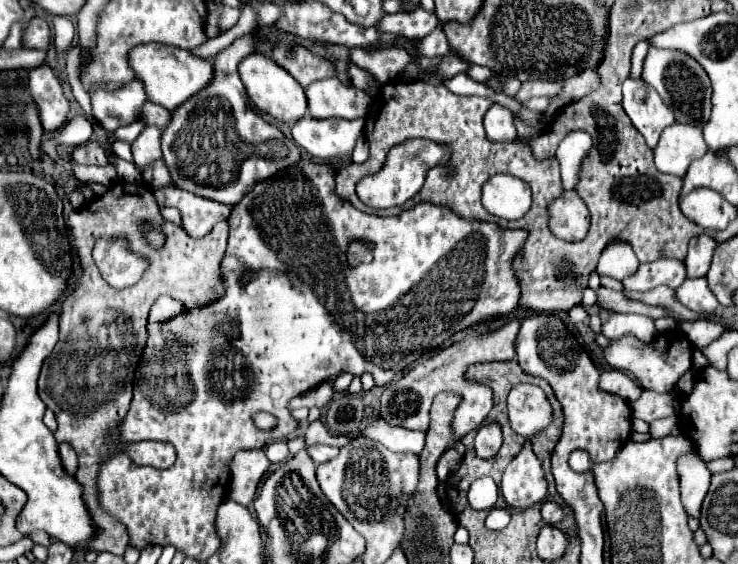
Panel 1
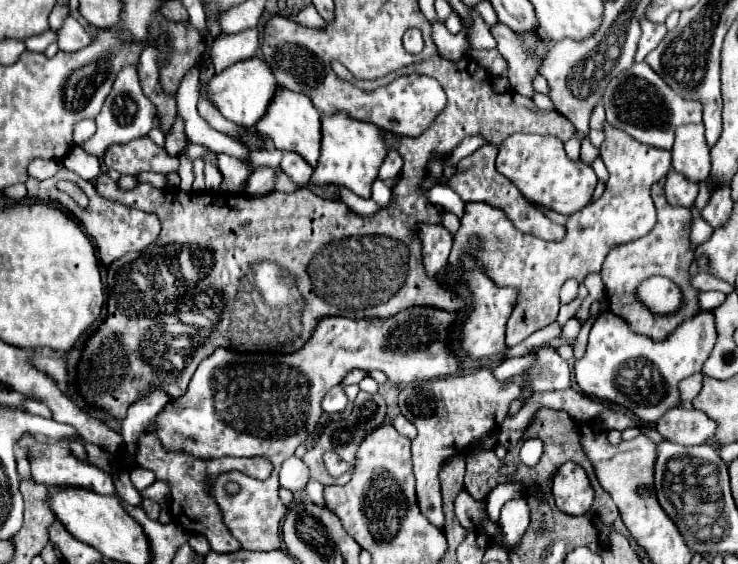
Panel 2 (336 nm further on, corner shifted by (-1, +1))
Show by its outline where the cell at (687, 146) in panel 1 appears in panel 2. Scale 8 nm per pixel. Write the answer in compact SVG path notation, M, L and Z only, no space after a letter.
M686 124L676 130L676 140L672 148L672 168L690 182L702 182L702 178L706 178L706 174L710 172L710 148L704 140L702 124Z

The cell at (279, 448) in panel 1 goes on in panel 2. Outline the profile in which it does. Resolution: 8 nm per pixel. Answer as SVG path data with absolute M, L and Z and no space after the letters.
M290 456L280 468L280 486L288 488L292 492L302 490L306 486L308 478L310 478L310 474L306 470L306 464L296 456Z

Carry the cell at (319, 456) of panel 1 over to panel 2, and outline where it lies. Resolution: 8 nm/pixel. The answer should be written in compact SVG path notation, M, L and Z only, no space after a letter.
M310 478L310 482L306 484L306 496L308 496L314 504L320 504L320 506L324 506L322 490L324 490L324 486L322 486L322 484L318 484L318 482L316 482L316 480L312 480L312 478Z

